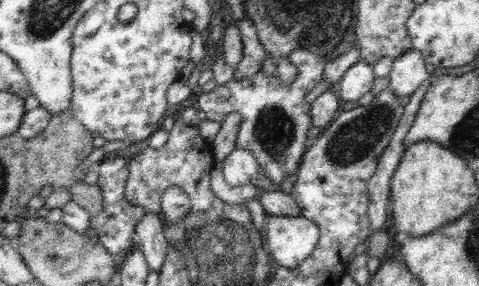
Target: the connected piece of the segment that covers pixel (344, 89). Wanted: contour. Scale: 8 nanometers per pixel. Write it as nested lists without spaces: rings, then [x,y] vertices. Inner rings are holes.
[[[368,61],[355,63],[341,80],[338,91],[345,102],[358,102],[375,88],[376,69]]]

